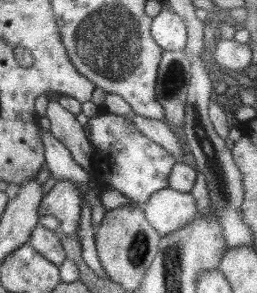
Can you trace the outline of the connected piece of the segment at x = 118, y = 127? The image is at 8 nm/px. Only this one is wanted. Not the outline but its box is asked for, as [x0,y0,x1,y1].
[86,109,178,206]

